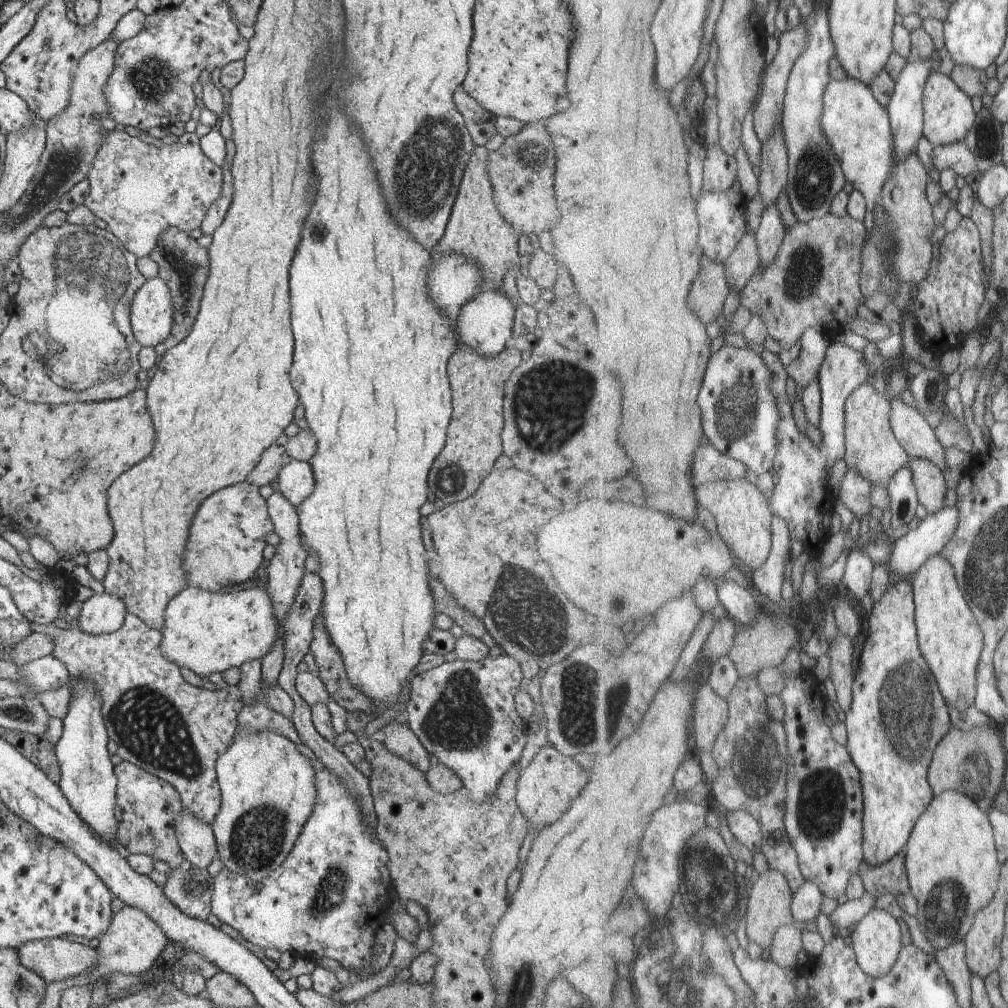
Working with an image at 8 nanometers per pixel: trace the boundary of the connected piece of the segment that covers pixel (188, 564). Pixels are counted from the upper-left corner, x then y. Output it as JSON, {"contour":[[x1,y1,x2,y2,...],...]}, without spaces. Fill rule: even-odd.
{"contour":[[247,480,223,488,211,494,193,516,189,528,189,537,185,544,185,553,181,564,189,576,188,586,196,586,208,592,218,592,228,584,242,584,254,576,264,560,263,550,267,545,266,536,274,530,268,509,267,500,260,495,259,487]]}

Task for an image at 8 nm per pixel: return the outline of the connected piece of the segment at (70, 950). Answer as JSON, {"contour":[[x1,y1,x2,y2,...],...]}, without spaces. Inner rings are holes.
{"contour":[[61,937,25,942,17,949,17,953,22,966,41,976,48,984,64,980,69,980,71,983,72,978,77,974,96,967,98,956,97,949,70,942]]}

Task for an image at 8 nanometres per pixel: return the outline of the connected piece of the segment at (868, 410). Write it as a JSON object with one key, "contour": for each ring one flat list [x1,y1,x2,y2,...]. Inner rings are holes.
{"contour":[[866,383,847,404,847,457,845,458,849,469,857,470,875,486,889,487,892,479,904,468,910,466,913,456,905,449,901,440,896,436,892,420,893,406,889,395,882,394,874,385]]}

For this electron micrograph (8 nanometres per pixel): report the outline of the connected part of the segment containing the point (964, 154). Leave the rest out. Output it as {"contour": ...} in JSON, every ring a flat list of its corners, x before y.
{"contour":[[964,142,951,145,938,145,933,149,933,168,937,168,940,173,948,169,954,169,960,176,970,176,979,170,979,160,976,153]]}

